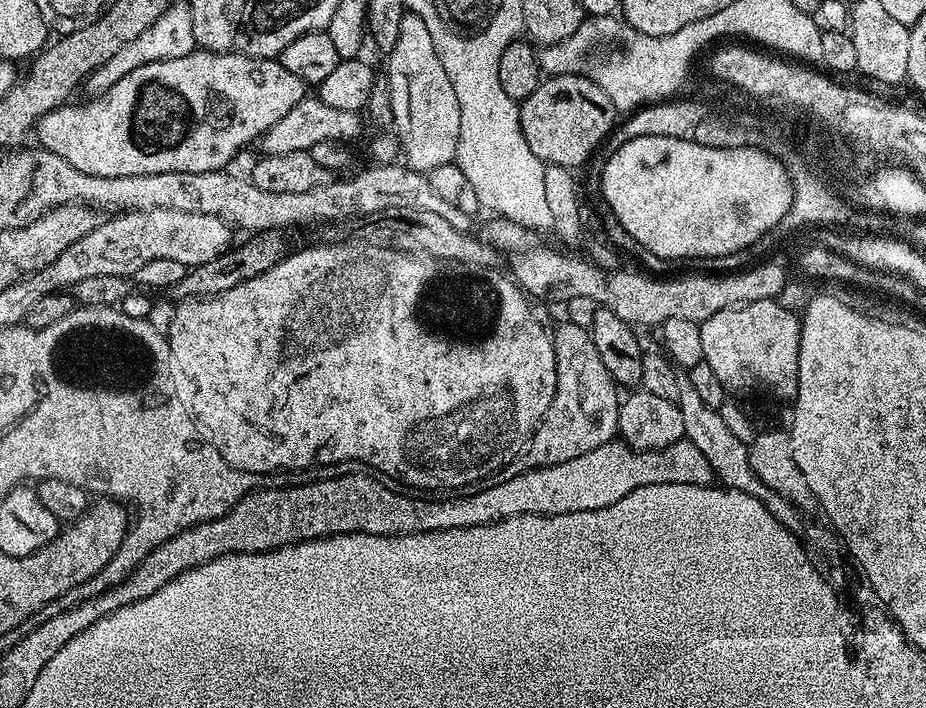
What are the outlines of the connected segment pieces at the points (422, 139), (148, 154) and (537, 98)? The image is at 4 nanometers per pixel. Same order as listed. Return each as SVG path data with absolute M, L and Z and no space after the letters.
M405 11L398 30L398 42L394 42L394 50L386 53L386 60L386 79L392 107L391 127L399 139L407 167L426 174L434 170L434 166L453 163L460 141L458 94L454 94L450 77L446 70L442 70L430 30L426 30L426 22L422 22L418 14Z
M197 50L186 54L182 58L170 58L162 62L150 62L146 66L138 66L138 70L130 70L126 78L118 78L114 86L103 89L97 100L88 100L85 104L66 103L60 108L50 110L40 120L38 125L38 136L40 132L39 147L58 154L58 158L66 158L74 170L82 170L82 174L94 174L106 178L122 178L123 176L149 176L150 174L166 174L167 172L219 172L229 167L228 163L243 150L247 144L252 144L261 139L264 133L274 126L294 106L298 106L300 100L305 99L306 85L298 74L290 74L286 66L282 66L279 59L261 60L259 58L243 55L235 50L227 52L206 52Z
M584 74L548 76L519 105L520 125L526 138L526 146L548 164L557 164L576 170L592 156L596 147L607 141L609 133L618 124L614 102L600 88L595 79L587 80Z

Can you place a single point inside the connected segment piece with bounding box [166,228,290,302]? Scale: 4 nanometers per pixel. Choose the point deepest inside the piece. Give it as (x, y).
(263, 250)

